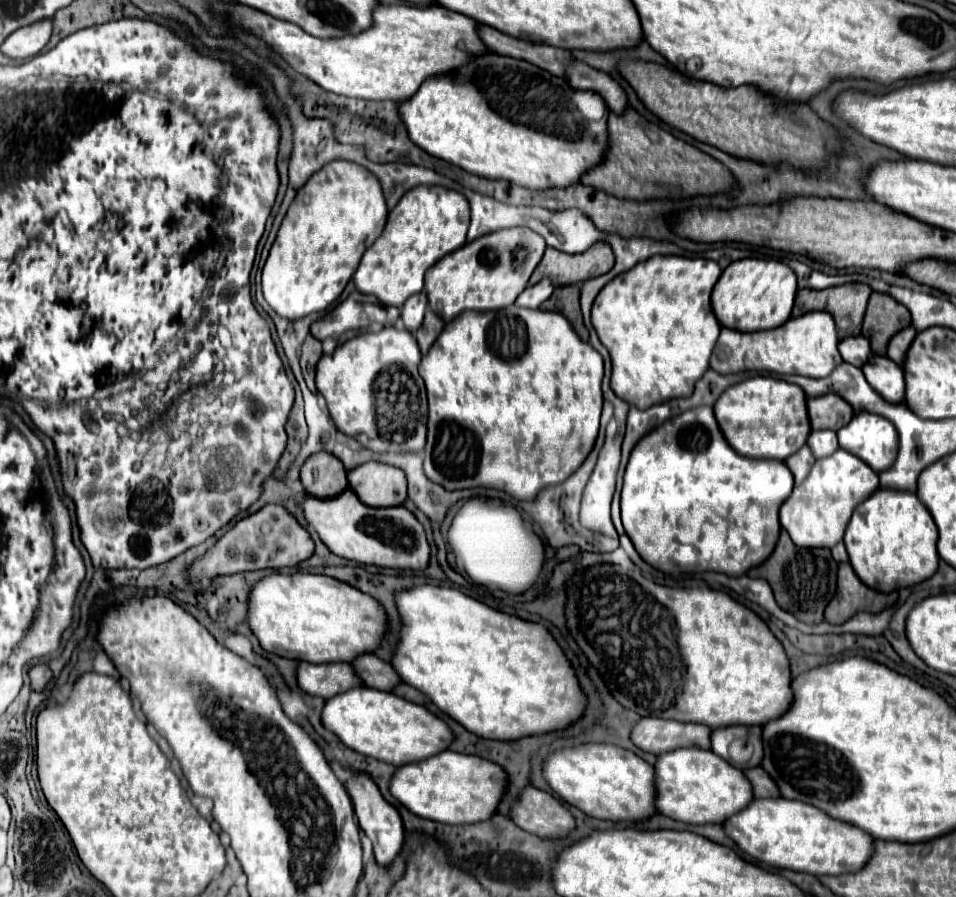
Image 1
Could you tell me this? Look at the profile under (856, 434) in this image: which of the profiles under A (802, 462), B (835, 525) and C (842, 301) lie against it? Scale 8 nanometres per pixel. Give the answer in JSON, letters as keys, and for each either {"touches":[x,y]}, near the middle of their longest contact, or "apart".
{"A":"apart","B":{"touches":[860,458]},"C":"apart"}

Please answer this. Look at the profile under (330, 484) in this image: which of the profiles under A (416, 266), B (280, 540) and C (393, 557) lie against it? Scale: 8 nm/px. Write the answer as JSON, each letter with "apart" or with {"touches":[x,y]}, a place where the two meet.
{"A":"apart","B":"apart","C":{"touches":[325,497]}}

